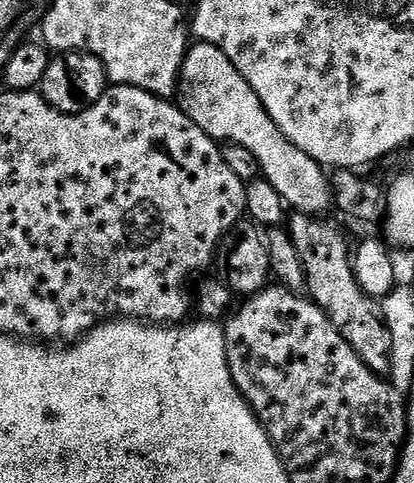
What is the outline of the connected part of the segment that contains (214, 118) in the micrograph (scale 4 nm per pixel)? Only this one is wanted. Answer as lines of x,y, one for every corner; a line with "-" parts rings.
194,43
187,48
182,72
178,75
176,104
184,111
184,115
188,115
188,119
192,119
192,123
196,123
196,127
200,127
200,131
207,133
212,140
239,145
252,151
252,155
256,155
258,160
261,176
268,183
272,183
272,187
276,187
276,191
280,191
280,195
291,210
322,215
327,212
326,208
331,208
332,181
327,170
316,159
304,155
304,151
300,151
300,147
296,147
282,134
280,127
276,127
276,123
268,115
264,103
260,103
256,91
252,91
248,79
244,79
244,75
240,75
240,71
236,71
236,67
232,67
232,59
228,59
228,55
224,55
222,49
205,43

